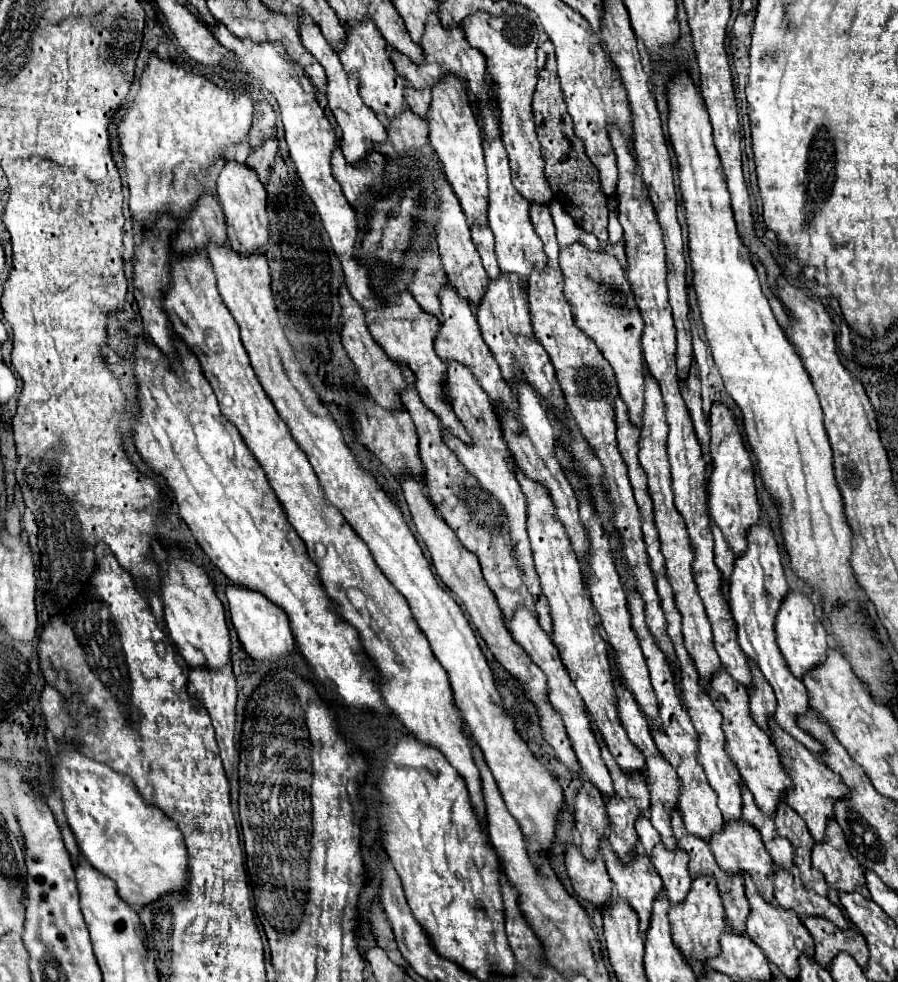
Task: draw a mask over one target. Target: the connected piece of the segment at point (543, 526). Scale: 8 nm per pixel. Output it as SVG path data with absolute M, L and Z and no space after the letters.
M519 468L515 470L517 480L521 484L521 490L527 496L527 532L535 562L535 572L539 574L541 590L549 602L551 618L553 618L553 644L559 650L561 662L565 664L573 684L577 686L589 714L593 716L597 730L601 738L605 740L609 752L617 760L619 768L625 774L645 774L645 756L635 748L635 744L629 740L625 728L621 726L619 714L617 714L617 698L613 688L613 674L609 664L609 650L605 640L599 634L599 616L589 600L589 594L583 586L583 574L581 564L571 548L569 536L565 534L565 528L561 526L555 504L549 496L549 492L543 488L543 484L527 478Z

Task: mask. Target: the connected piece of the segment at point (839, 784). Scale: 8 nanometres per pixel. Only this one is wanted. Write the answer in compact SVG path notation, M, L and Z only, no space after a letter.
M771 720L771 728L773 728L771 740L781 754L781 762L785 766L787 774L793 780L793 790L789 790L789 794L787 794L787 804L805 820L813 840L823 842L823 836L827 830L827 820L831 820L835 816L835 802L849 796L849 788L827 764L817 762L817 758L803 744L797 744L797 740L793 740L785 730L781 730L781 726L777 726L775 720Z

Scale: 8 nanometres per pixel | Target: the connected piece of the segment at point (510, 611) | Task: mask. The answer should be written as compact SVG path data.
M415 390L405 392L403 404L407 412L411 414L417 434L419 434L419 452L421 460L425 464L425 488L435 510L439 510L441 518L449 524L449 528L457 534L461 544L473 552L479 558L479 564L483 568L483 576L493 590L505 620L509 620L519 606L527 608L531 614L535 614L535 602L533 596L529 594L527 586L523 584L523 570L519 562L515 560L515 542L511 540L509 534L509 522L503 518L505 514L501 512L501 504L489 496L489 492L483 490L479 480L475 480L473 474L469 474L455 452L445 444L443 440L443 426L437 420L437 416L425 408L421 398L417 396Z

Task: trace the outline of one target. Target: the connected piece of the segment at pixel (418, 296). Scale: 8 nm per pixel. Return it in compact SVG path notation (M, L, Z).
M435 248L425 252L419 262L421 262L419 270L417 270L415 280L411 284L411 294L425 312L441 318L439 292L447 284L445 268L441 266L441 258Z

